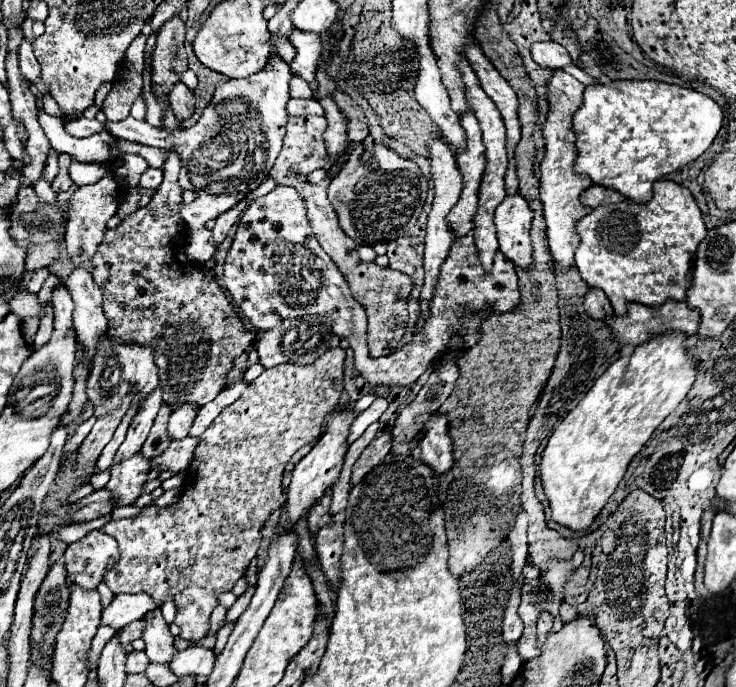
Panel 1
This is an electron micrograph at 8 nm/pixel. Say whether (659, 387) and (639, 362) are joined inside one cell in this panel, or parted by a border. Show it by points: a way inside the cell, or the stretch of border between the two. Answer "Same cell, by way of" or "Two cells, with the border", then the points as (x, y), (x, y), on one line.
Same cell, by way of (656, 382), (642, 376)

